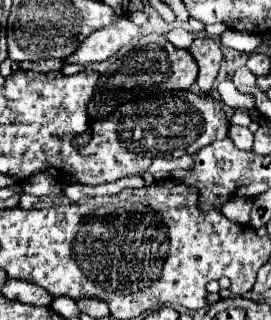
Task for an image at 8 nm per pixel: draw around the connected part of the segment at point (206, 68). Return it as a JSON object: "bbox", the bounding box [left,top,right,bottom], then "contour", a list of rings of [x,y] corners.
{"bbox":[189,35,221,95],"contour":[[[199,35],[189,53],[195,57],[197,65],[199,65],[199,77],[197,77],[197,85],[201,87],[201,91],[207,95],[215,83],[215,77],[219,73],[219,65],[221,65],[221,45],[211,39],[209,35]]]}

